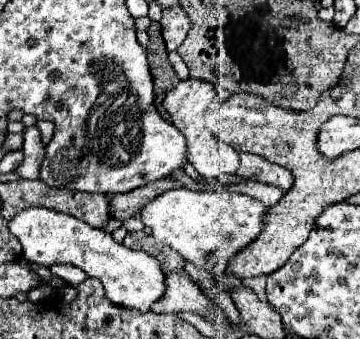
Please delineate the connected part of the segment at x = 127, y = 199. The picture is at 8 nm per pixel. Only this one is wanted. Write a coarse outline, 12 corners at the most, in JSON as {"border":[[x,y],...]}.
{"border":[[161,178],[137,190],[111,196],[111,214],[127,220],[167,190],[181,188]]}

